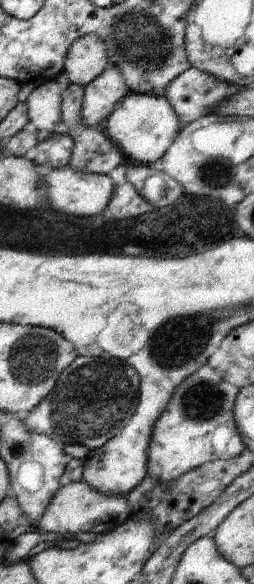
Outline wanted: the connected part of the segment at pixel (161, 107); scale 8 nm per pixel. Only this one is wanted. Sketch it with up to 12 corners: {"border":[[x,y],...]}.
{"border":[[129,92],[102,128],[151,165],[182,126],[165,97]]}

